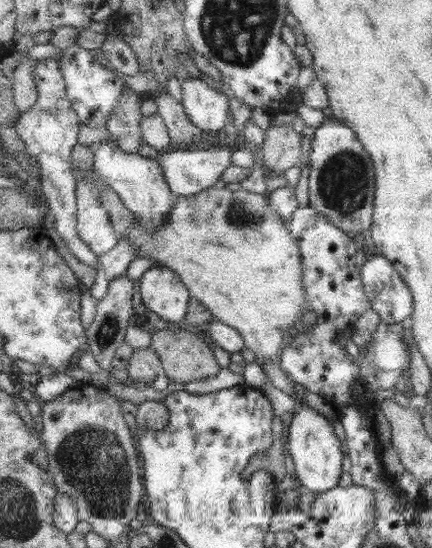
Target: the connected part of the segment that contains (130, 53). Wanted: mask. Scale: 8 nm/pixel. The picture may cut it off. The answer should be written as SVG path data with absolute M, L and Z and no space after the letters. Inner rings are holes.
M107 36L101 47L101 54L111 67L125 75L139 74L140 63L135 50L124 39Z

